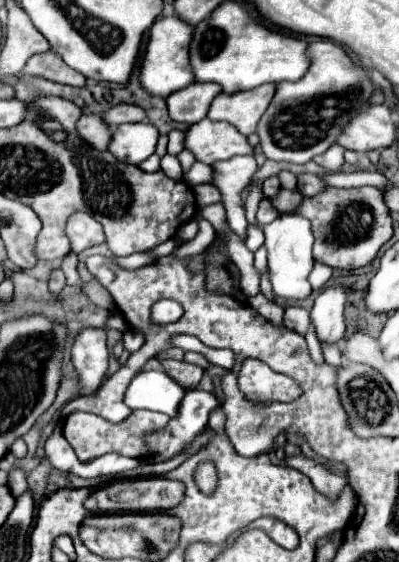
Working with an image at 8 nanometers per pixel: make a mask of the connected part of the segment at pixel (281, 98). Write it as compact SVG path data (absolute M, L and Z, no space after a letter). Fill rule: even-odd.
M318 40L308 46L306 56L310 58L308 72L296 82L278 84L268 110L258 122L256 134L268 160L306 164L334 144L342 124L346 124L350 116L368 108L368 98L374 86L338 44Z

